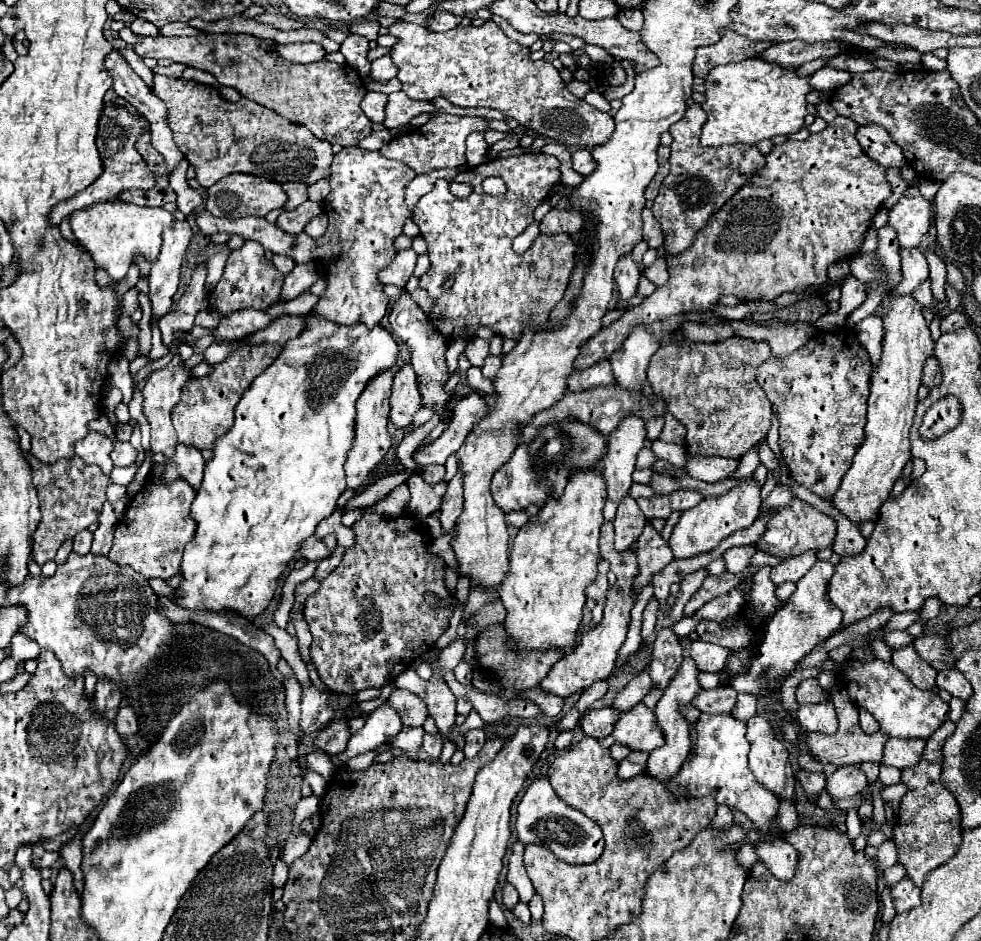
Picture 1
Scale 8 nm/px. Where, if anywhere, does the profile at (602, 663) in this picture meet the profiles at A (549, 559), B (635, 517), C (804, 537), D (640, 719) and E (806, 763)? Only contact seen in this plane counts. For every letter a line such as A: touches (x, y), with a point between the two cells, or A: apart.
A: touches (599, 539)
B: touches (613, 541)
C: apart
D: apart
E: apart

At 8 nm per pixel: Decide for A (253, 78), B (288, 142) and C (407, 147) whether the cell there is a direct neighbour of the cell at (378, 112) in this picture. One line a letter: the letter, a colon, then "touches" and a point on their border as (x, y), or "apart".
A: touches (362, 108)
B: apart
C: apart

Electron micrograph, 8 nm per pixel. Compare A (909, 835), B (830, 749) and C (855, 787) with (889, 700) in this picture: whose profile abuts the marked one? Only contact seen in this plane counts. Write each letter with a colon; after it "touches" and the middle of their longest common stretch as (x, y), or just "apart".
A: touches (936, 729)
B: touches (848, 695)
C: apart

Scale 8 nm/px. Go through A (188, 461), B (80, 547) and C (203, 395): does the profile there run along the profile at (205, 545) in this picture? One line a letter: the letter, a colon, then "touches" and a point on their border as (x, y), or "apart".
A: touches (203, 476)
B: apart
C: touches (244, 392)

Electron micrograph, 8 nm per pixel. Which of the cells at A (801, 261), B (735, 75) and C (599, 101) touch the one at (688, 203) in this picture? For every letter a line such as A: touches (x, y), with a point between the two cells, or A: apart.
A: touches (718, 209)
B: touches (717, 145)
C: apart

